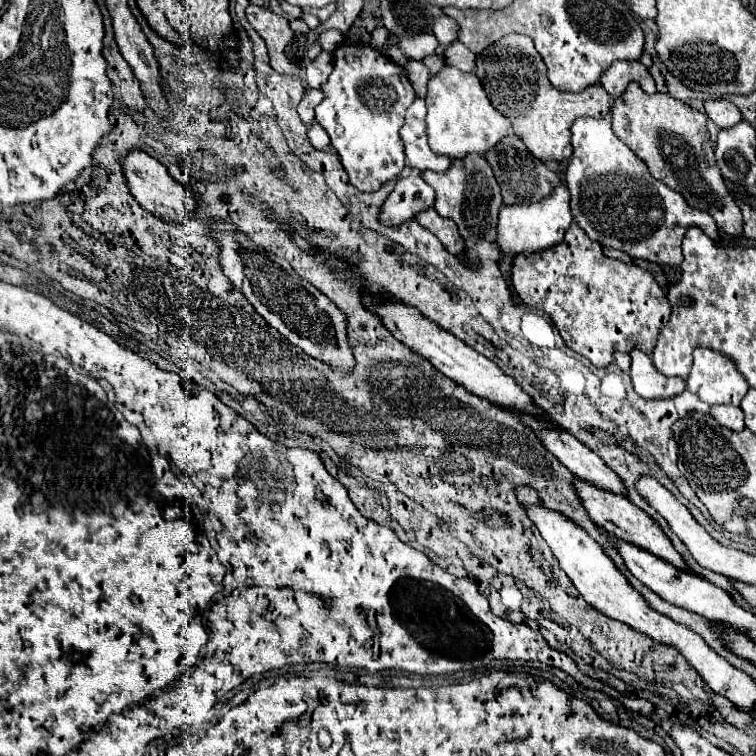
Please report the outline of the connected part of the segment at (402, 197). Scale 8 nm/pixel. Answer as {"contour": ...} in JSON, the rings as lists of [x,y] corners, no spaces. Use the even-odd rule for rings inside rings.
{"contour":[[[411,174],[407,178],[399,178],[395,190],[387,196],[381,206],[379,222],[385,226],[399,226],[429,206],[435,204],[435,190],[421,178],[421,174]]]}

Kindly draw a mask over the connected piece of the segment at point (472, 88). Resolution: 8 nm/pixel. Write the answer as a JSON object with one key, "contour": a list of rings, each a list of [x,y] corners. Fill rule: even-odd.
{"contour":[[[443,66],[443,70],[429,80],[429,92],[425,100],[429,144],[439,156],[465,158],[467,154],[487,154],[511,130],[509,120],[489,104],[489,98],[485,96],[485,90],[473,72],[465,74],[457,68]]]}

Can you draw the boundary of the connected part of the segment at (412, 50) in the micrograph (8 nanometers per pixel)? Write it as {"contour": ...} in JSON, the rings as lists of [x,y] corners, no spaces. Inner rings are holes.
{"contour":[[[420,32],[413,36],[400,36],[399,46],[409,58],[425,58],[433,54],[439,45],[433,33]]]}

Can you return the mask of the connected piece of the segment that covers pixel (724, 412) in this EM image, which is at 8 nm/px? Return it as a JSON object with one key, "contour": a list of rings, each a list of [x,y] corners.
{"contour":[[[713,406],[709,410],[709,414],[725,428],[729,430],[743,430],[745,424],[743,424],[743,412],[741,408],[733,408],[733,406]]]}

